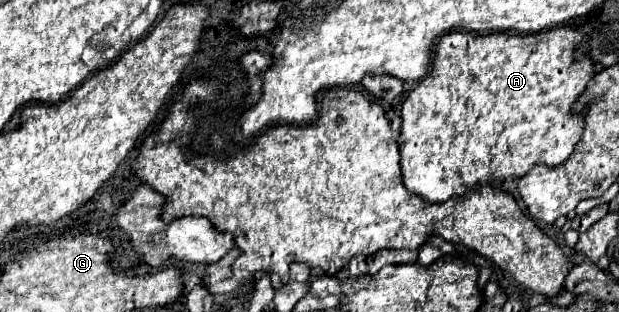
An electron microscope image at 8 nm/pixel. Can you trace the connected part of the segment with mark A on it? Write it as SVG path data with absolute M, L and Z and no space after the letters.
M555 27L549 31L541 31L535 35L511 35L511 33L491 33L491 35L471 35L469 32L453 31L449 35L443 35L437 43L437 53L433 59L431 73L415 87L401 109L401 137L399 137L399 149L401 149L401 171L403 171L403 183L405 187L425 197L428 203L444 203L450 198L459 197L473 189L475 185L499 185L509 177L523 177L531 171L535 163L543 163L549 167L557 167L563 163L571 151L575 149L575 143L579 141L583 133L583 115L571 115L571 105L577 101L577 97L585 91L587 81L595 75L595 65L581 53L577 47L587 41L587 37L581 37L573 27Z

